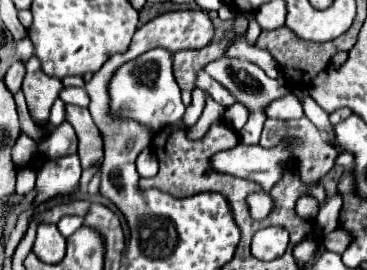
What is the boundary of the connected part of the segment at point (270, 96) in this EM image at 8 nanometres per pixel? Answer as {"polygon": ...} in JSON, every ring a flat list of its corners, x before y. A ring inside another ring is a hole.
{"polygon":[[218,58,218,60,210,62,204,70,206,70,216,82,220,82,222,86,226,86,226,88,232,92,232,96,234,96,238,102,242,102,242,104,252,112,248,124,246,124,238,134,240,134,240,142,242,142,242,144,258,144,260,132,262,132,262,126,264,126,264,120,266,120,264,108,266,108,266,104,270,104,270,102,276,100,276,98,282,98,282,96,288,92,288,82,286,82,284,78,278,78,278,80,268,78,268,76,264,74,264,70,258,68,256,64,252,64,252,62,248,62,248,60,236,60,236,58]]}

